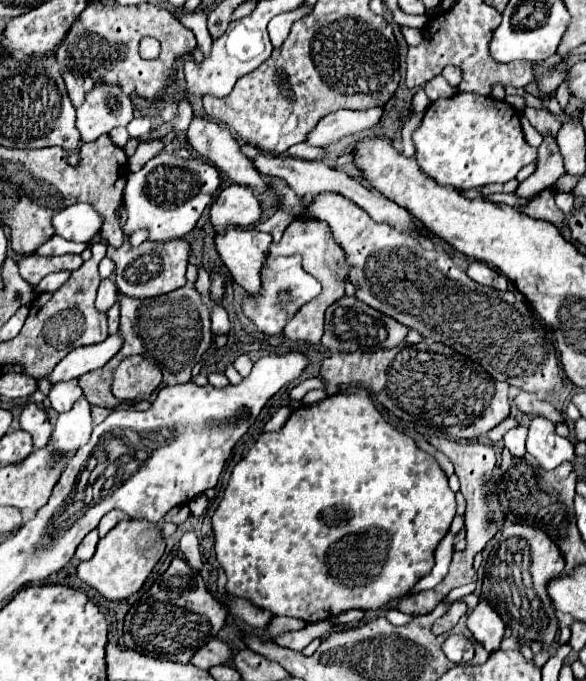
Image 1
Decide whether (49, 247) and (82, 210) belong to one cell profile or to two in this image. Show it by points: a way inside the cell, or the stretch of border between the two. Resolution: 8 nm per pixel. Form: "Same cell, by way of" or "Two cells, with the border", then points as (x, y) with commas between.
Two cells, with the border (54, 235), (61, 236), (61, 238), (64, 238), (68, 241), (76, 242), (77, 244), (88, 244)

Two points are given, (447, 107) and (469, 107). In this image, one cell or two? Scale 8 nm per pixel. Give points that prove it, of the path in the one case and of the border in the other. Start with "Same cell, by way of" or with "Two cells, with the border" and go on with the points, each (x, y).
Same cell, by way of (458, 103)

